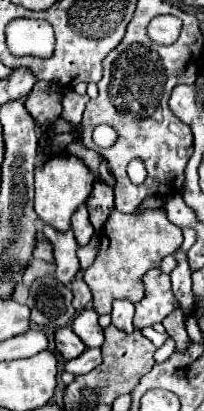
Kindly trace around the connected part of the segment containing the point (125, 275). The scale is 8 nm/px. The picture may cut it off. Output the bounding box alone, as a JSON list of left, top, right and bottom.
[83,209,183,315]

